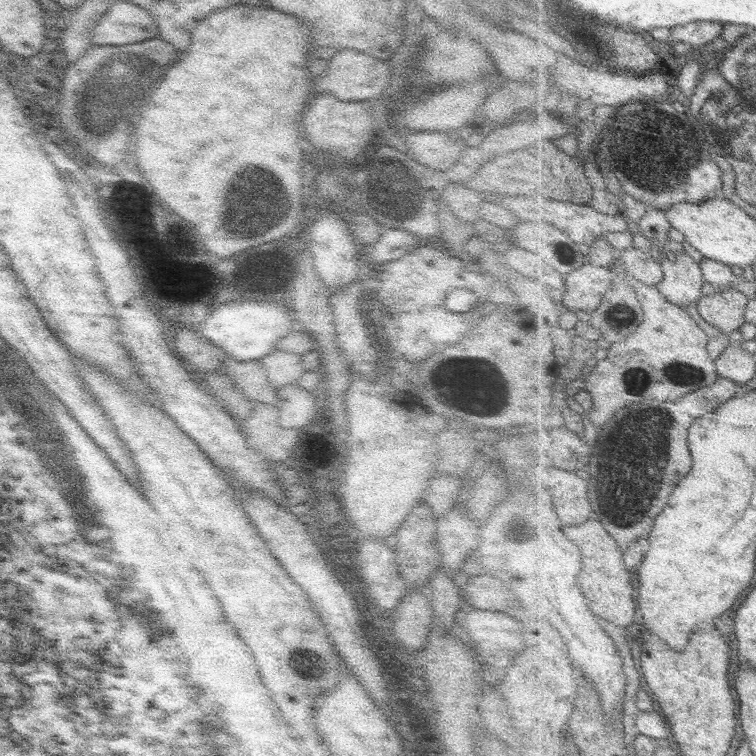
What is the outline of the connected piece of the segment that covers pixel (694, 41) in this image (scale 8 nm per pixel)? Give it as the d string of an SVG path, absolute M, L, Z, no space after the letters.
M692 22L686 26L677 26L672 29L673 45L675 42L687 42L694 48L702 48L712 44L724 34L724 23L721 22Z

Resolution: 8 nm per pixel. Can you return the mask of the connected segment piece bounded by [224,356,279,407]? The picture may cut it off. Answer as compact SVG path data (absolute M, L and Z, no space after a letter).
M228 356L224 360L224 366L248 398L267 405L278 406L278 394L274 386L268 382L262 362L234 362L234 358Z

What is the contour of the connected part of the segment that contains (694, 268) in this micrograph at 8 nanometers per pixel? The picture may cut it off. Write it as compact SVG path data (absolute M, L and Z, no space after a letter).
M671 247L659 255L665 270L665 279L658 288L672 302L686 306L704 297L704 284L707 283L701 262L696 262L680 247Z

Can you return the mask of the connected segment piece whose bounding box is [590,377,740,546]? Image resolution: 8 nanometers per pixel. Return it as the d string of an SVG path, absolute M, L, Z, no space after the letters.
M720 377L716 384L695 390L677 401L628 406L602 430L600 442L594 448L594 466L590 464L590 498L594 510L602 514L606 528L618 538L620 546L630 546L652 532L654 520L668 506L676 482L694 466L689 439L692 425L736 397L738 388L737 382Z

